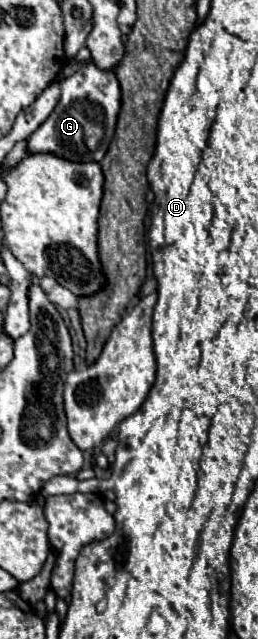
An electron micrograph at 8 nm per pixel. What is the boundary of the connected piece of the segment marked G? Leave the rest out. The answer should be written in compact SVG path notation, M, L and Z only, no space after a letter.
M94 64L82 66L78 72L74 72L70 78L60 82L62 96L54 108L54 112L48 116L48 120L28 138L28 150L30 154L38 152L54 152L66 160L72 162L100 162L108 150L108 144L112 140L114 128L116 128L116 118L120 110L120 84L118 78L112 70L102 70Z

